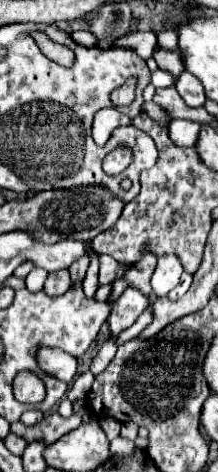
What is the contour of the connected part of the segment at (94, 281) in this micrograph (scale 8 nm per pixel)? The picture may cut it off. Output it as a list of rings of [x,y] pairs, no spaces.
[[[94,255],[90,259],[90,267],[88,267],[88,273],[84,277],[84,293],[86,293],[86,297],[94,297],[96,289],[98,289],[98,257]]]

